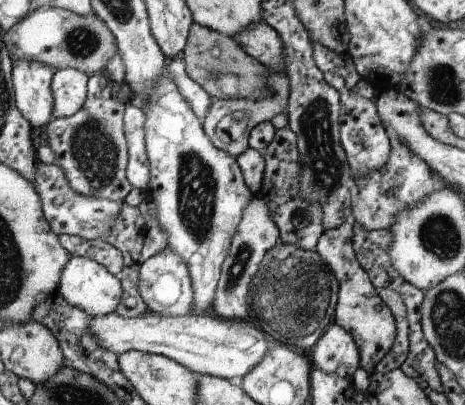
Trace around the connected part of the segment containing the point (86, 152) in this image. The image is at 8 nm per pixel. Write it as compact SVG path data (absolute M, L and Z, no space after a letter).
M102 72L89 79L89 98L73 116L51 119L45 132L54 150L54 164L61 168L66 180L78 195L123 201L133 186L127 178L129 147L126 143L123 117L127 104L112 90L113 80Z

